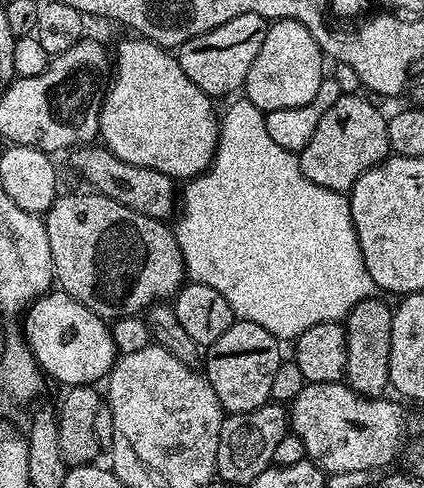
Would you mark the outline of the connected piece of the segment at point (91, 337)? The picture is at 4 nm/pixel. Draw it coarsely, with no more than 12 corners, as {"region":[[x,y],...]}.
{"region":[[62,289],[35,300],[21,334],[64,388],[115,367],[108,320]]}

